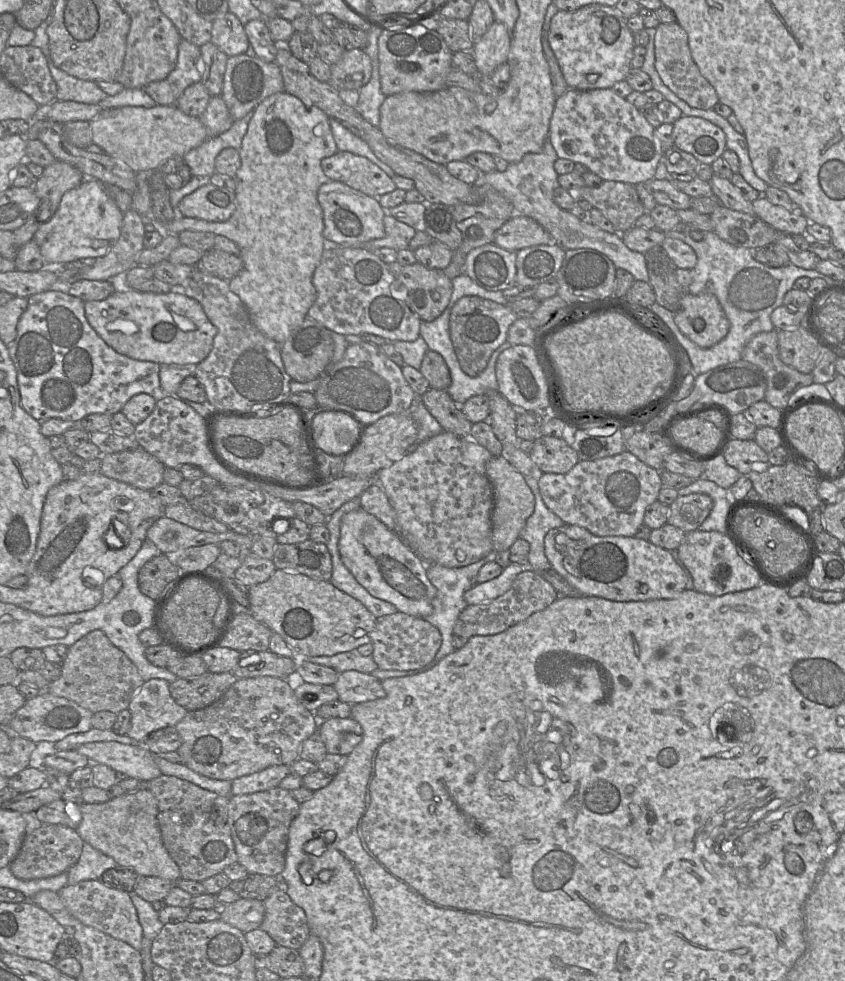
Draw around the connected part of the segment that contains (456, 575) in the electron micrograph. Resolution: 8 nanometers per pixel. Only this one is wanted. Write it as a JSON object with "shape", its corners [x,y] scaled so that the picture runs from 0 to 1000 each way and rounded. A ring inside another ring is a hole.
{"shape":[[[582,561],[576,567],[568,570],[567,572],[547,578],[533,579],[521,575],[505,575],[505,587],[517,600],[517,606],[511,613],[512,625],[505,629],[502,629],[502,631],[520,641],[523,647],[523,656],[514,673],[508,679],[491,683],[478,683],[478,689],[486,689],[502,684],[503,682],[517,677],[522,672],[538,663],[536,657],[536,640],[543,626],[554,617],[549,611],[549,604],[562,595],[562,589],[568,579],[576,573],[585,571],[586,564],[588,563]]]}

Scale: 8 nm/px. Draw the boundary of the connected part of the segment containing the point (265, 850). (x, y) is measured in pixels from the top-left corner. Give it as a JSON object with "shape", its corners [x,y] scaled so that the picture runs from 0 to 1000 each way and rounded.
{"shape":[[[330,801],[289,810],[273,810],[270,814],[270,836],[282,879],[295,891],[331,894],[338,881],[343,842],[356,820],[343,805]]]}

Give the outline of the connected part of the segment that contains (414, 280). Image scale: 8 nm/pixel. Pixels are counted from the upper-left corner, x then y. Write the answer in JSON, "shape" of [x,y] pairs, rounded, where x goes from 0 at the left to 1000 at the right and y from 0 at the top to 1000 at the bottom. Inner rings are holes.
{"shape":[[[496,267],[476,272],[471,293],[479,298],[479,308],[501,327],[512,327],[529,313],[535,300],[535,286],[522,274],[507,274]]]}

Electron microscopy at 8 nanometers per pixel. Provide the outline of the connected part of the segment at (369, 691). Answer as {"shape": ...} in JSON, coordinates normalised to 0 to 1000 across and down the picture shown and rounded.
{"shape":[[[421,683],[401,686],[394,699],[400,706],[400,713],[414,719],[445,714],[457,708],[449,692],[438,686]]]}

